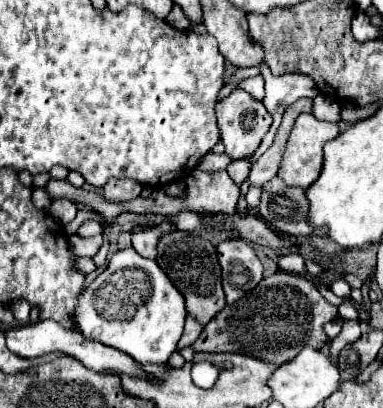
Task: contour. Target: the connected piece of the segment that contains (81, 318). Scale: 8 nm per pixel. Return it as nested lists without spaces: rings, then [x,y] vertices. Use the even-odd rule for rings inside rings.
[[[133,247],[117,251],[107,269],[89,283],[75,309],[81,335],[131,355],[139,363],[167,363],[185,325],[185,299],[153,259],[141,257]]]

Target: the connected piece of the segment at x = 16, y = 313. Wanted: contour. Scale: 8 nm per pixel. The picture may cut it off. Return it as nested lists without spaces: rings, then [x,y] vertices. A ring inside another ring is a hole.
[[[24,299],[14,300],[10,305],[10,309],[15,319],[23,323],[26,323],[29,320],[31,306],[26,300]]]

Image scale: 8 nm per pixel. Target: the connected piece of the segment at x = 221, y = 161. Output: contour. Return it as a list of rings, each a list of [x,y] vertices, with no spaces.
[[[207,153],[205,157],[201,157],[201,161],[197,163],[197,169],[199,171],[223,171],[227,169],[227,165],[231,163],[233,159],[231,157],[225,157],[225,155],[215,155],[215,153]]]

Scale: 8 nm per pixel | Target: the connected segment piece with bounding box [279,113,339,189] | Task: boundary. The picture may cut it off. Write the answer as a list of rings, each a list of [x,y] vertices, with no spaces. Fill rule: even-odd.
[[[303,113],[297,117],[293,131],[289,135],[289,143],[281,161],[281,169],[279,169],[279,177],[287,183],[287,185],[295,185],[295,187],[303,187],[307,189],[307,185],[313,185],[313,181],[321,175],[321,165],[323,165],[323,145],[331,139],[335,139],[339,135],[339,125],[337,123],[329,123],[329,121],[319,121],[315,119],[311,113]]]

